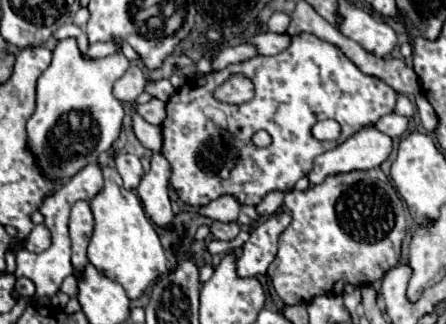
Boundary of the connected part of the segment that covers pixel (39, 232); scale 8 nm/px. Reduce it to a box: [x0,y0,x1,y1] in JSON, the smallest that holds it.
[24,225,50,253]

